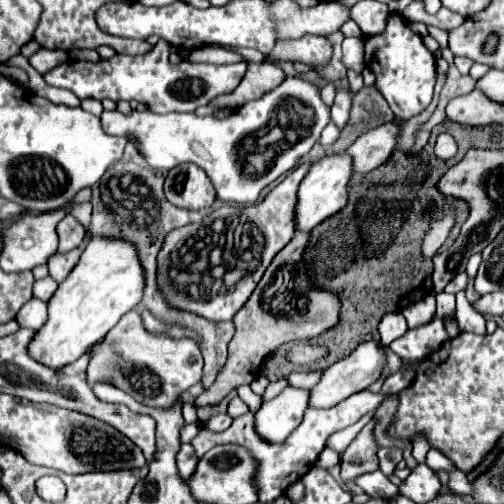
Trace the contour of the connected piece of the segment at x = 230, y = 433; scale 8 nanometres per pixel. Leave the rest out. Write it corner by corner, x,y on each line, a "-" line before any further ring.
360,391
350,395
348,399
344,399
342,403
338,403
336,407
328,409
308,408
302,419
302,425
292,431
292,435
286,437
284,443
278,445
270,445
264,443
256,431
254,431
254,423
252,423
252,411
248,411
246,415
240,415
234,419
234,423
226,429
226,431
210,431
210,429
200,429
200,433
192,439
192,447
196,451
198,457
202,457
204,453
208,453
212,447
222,445
222,443
234,443
234,445
242,445
244,449
248,449
254,457
254,461
258,463
256,469
256,489
258,489
258,501
260,503
272,503
276,497
280,497
284,493
284,489
300,479
302,475
308,473
308,469
312,469
318,453
324,449
328,437
352,423
356,423
360,417
364,417
368,411
376,409
380,405
380,401
384,399
382,393
370,393
370,391

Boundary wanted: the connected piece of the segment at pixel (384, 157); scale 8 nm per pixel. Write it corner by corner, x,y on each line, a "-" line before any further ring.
388,123
358,137
348,149
354,173
366,175
372,169
380,167
382,163
386,163
396,143
396,135
398,135
396,123

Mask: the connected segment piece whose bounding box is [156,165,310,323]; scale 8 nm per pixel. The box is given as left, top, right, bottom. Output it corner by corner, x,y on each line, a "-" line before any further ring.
300,165
284,177
264,201
252,207
224,205
204,217
200,223
190,223
170,231
158,251
156,281
164,301
180,311
220,323
232,321
256,289
274,255
292,239
292,209
296,205
296,185
310,165

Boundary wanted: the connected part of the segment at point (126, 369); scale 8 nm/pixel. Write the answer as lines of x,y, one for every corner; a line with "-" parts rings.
136,309
124,313
120,317
120,321
108,331
104,341
92,349
88,369
86,369
88,385
96,385
98,381
110,381
114,387
132,395
138,403
148,405
148,407
158,407
158,409
174,407
176,397
180,397
192,385
200,383
200,377
202,377
202,353
200,353
196,341
184,339
184,337
176,341
174,337
170,337
166,333
150,333
144,327
142,315

